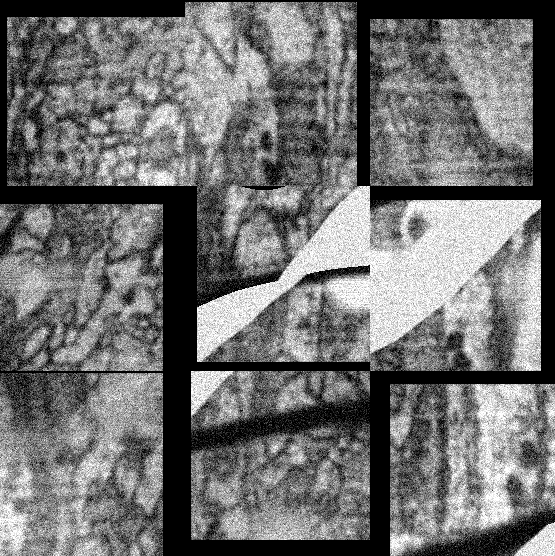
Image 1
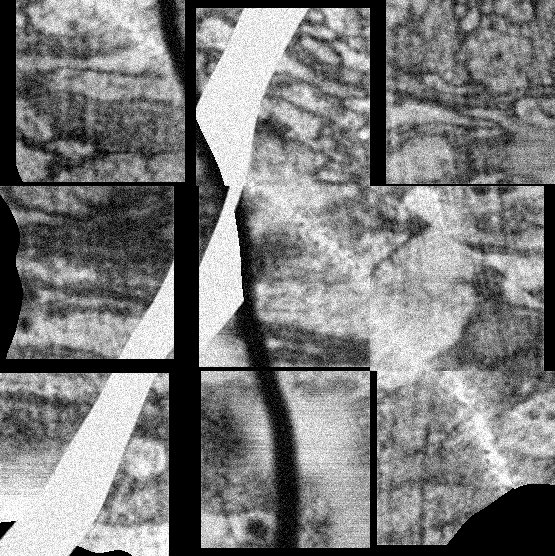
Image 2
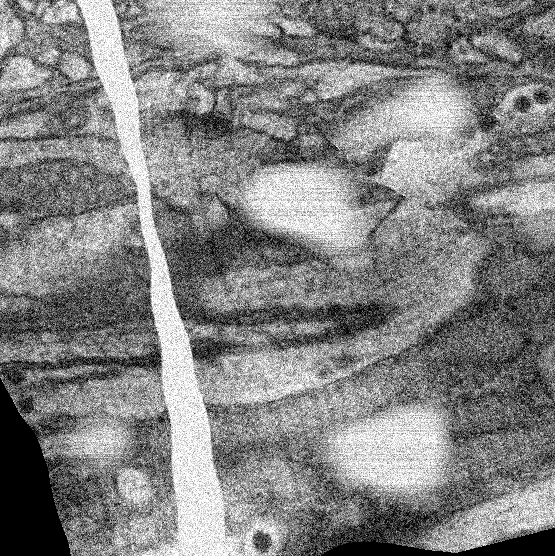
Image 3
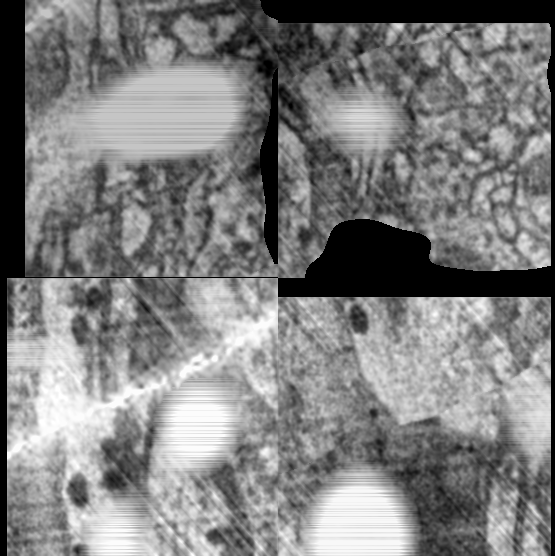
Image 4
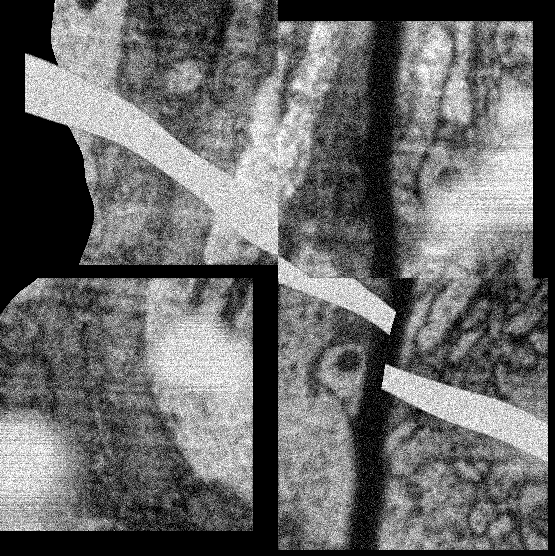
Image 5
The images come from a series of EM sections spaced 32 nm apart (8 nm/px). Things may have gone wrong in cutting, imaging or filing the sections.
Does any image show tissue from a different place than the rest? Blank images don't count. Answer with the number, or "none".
none

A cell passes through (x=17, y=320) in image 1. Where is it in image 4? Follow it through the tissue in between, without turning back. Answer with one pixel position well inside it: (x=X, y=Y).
(x=137, y=221)

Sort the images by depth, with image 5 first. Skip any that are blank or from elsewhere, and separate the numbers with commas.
5, 3, 2, 1, 4

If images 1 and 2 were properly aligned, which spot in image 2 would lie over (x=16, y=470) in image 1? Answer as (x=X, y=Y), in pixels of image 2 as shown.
(x=290, y=269)

